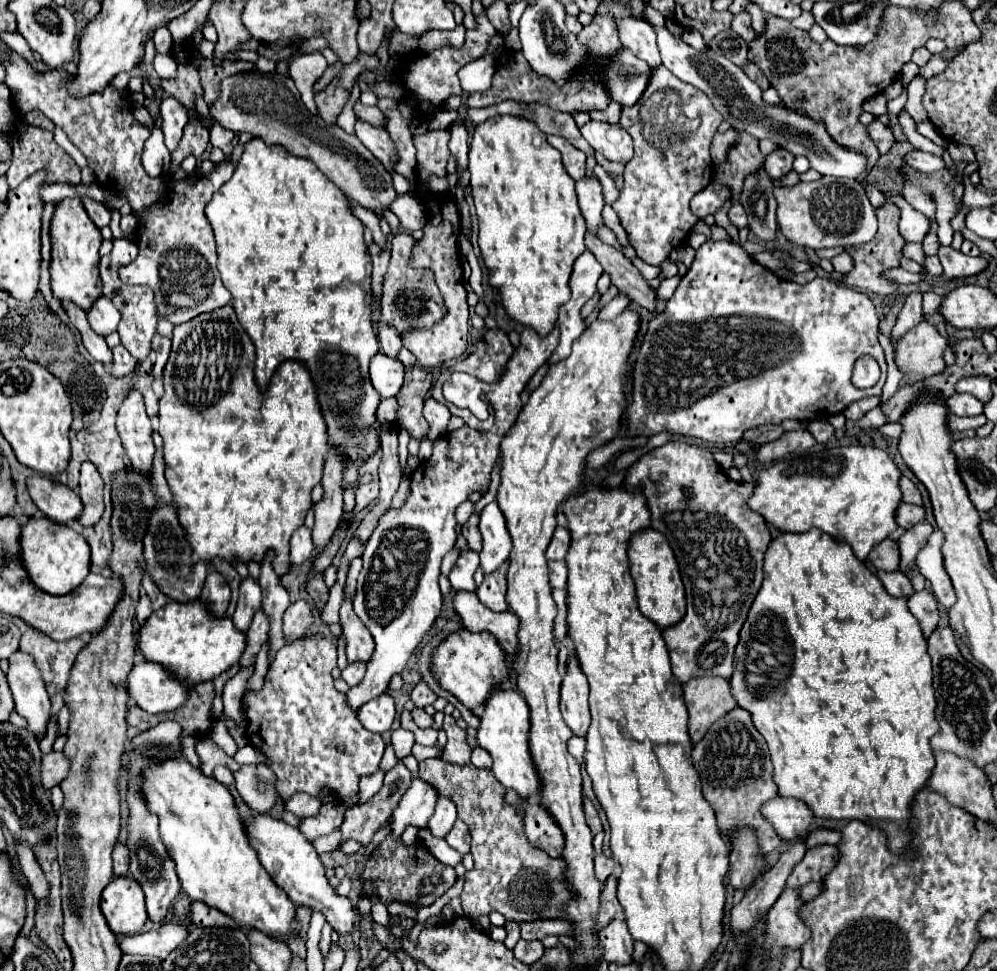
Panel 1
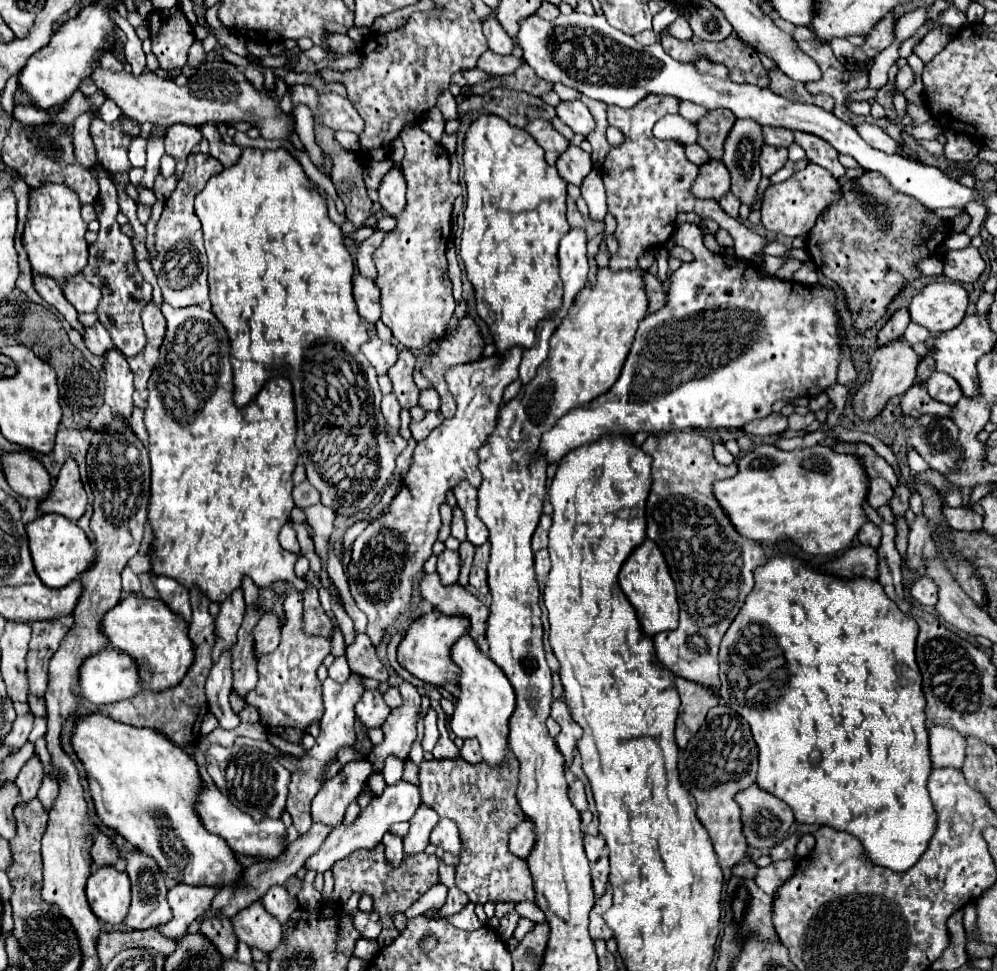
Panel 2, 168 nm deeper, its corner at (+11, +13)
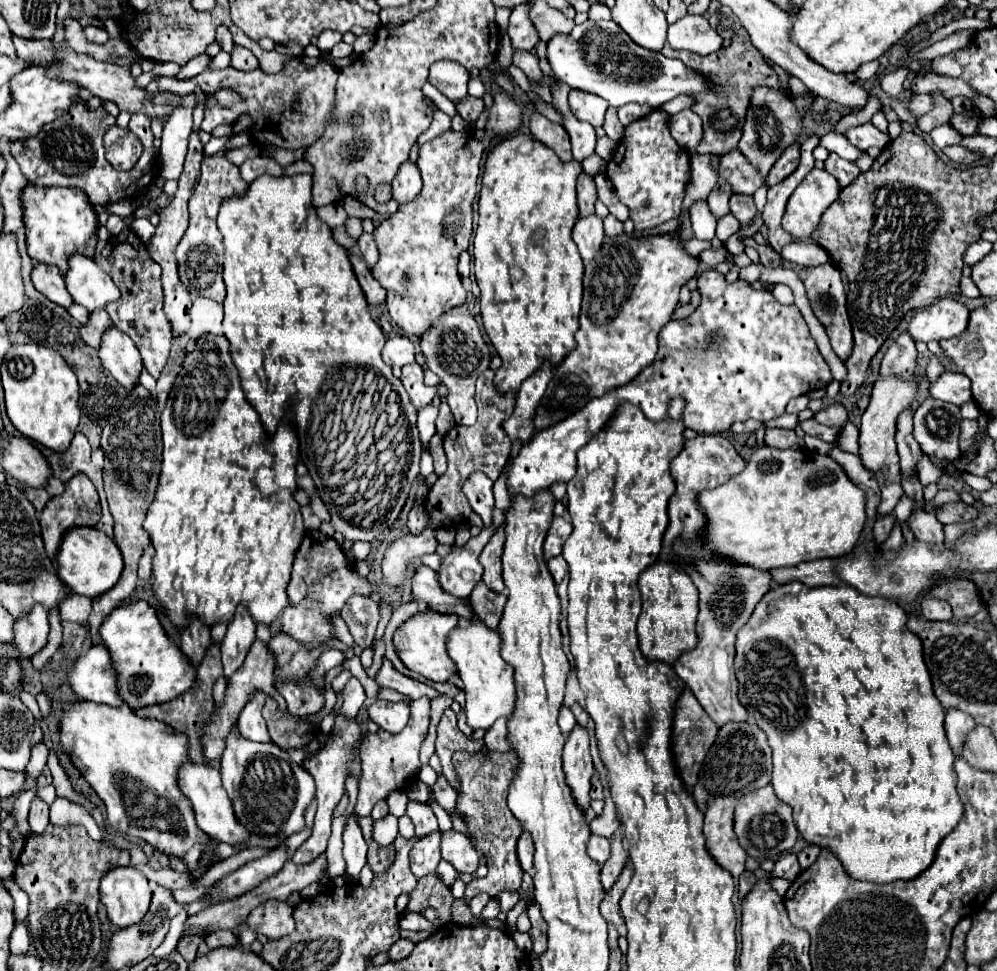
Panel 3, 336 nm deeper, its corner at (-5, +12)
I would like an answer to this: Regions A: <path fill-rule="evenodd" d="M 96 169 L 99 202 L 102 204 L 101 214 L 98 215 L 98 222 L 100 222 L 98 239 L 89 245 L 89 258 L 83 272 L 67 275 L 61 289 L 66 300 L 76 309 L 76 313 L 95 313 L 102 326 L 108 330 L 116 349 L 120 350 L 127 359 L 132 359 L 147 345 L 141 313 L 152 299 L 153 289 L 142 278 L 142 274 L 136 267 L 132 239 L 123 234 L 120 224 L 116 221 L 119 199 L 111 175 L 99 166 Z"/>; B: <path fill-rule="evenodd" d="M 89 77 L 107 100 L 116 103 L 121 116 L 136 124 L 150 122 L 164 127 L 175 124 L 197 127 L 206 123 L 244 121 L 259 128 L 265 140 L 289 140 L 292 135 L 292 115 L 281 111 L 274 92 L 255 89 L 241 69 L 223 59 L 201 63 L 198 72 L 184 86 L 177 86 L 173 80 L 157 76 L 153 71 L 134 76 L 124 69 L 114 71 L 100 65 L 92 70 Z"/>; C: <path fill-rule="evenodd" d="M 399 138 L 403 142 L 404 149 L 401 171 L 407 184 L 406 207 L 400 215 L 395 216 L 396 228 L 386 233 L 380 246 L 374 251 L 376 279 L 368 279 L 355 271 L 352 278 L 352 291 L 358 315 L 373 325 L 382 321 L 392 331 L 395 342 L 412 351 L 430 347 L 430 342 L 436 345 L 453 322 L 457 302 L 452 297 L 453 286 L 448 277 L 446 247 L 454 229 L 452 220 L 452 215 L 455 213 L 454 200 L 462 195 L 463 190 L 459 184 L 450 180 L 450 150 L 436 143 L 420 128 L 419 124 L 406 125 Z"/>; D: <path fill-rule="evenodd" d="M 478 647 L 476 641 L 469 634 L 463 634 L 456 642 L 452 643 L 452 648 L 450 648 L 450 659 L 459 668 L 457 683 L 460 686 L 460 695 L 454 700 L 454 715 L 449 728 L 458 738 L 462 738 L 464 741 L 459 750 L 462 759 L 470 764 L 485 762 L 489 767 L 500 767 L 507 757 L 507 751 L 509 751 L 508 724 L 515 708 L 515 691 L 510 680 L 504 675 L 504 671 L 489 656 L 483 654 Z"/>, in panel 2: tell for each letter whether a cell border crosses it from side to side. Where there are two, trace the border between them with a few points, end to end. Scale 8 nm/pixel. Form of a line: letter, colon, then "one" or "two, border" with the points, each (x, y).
A: two, border (83, 272), (83, 275), (101, 294), (99, 302), (95, 307), (95, 312)
B: one
C: two, border (374, 280), (373, 282), (379, 290), (380, 320)
D: two, border (463, 740), (474, 738), (477, 741), (483, 761)

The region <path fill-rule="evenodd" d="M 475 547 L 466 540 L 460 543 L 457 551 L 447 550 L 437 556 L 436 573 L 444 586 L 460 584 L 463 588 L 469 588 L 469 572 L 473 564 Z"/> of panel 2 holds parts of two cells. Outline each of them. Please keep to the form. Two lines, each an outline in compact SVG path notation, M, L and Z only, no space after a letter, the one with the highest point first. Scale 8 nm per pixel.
M466 540L460 543L457 551L460 555L460 574L457 583L463 588L469 588L469 572L473 564L475 547L470 541Z
M447 550L437 556L436 573L444 586L456 584L460 574L460 555L458 551Z

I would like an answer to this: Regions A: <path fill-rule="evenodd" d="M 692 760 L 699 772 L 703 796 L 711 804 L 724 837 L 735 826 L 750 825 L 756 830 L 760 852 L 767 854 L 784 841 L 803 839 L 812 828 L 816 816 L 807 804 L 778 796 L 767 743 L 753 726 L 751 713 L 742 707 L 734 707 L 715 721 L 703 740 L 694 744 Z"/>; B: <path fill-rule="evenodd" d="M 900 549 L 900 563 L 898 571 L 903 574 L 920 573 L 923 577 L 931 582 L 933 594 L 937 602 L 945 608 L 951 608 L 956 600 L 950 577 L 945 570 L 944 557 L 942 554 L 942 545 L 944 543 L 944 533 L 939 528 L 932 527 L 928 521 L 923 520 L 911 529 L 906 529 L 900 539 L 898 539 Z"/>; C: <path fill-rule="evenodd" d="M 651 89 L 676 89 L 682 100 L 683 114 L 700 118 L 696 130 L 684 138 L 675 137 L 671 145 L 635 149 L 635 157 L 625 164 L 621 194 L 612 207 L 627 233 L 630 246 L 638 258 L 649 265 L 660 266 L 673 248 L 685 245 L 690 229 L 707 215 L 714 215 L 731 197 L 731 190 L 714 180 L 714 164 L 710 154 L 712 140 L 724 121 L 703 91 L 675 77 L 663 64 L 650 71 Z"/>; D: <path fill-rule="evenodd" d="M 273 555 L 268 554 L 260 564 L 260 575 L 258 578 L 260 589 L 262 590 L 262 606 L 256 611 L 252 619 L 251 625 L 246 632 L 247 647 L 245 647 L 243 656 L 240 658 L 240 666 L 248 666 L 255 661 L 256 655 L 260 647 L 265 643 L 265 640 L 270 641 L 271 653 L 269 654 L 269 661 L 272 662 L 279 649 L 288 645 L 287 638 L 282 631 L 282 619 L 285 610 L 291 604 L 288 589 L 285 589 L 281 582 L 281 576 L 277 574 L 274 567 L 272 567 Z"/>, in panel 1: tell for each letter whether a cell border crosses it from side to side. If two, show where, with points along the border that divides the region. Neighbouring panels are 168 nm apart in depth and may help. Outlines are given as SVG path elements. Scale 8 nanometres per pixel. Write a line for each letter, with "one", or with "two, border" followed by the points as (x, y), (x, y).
A: two, border (777, 796), (775, 795), (770, 798), (759, 811), (770, 822), (783, 841)
B: two, border (934, 529), (915, 558), (915, 564), (920, 572)
C: two, border (713, 180), (702, 188), (689, 202), (690, 211), (698, 219)
D: two, border (261, 606), (269, 621), (268, 639)

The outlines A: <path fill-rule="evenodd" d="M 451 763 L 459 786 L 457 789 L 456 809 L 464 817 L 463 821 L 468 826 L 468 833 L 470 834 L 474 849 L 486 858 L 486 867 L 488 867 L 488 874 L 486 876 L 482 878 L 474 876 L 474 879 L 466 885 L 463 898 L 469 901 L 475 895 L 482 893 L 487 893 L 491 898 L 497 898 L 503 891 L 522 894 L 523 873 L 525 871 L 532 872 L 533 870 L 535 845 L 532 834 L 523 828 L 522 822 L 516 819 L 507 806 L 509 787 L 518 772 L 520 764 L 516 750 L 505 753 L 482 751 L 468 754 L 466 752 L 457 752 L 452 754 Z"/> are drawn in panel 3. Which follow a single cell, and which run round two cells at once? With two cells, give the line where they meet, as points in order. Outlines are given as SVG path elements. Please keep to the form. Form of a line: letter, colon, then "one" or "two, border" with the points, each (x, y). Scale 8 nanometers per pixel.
A: two, border (524, 829), (517, 838), (516, 846), (519, 865), (524, 872)

